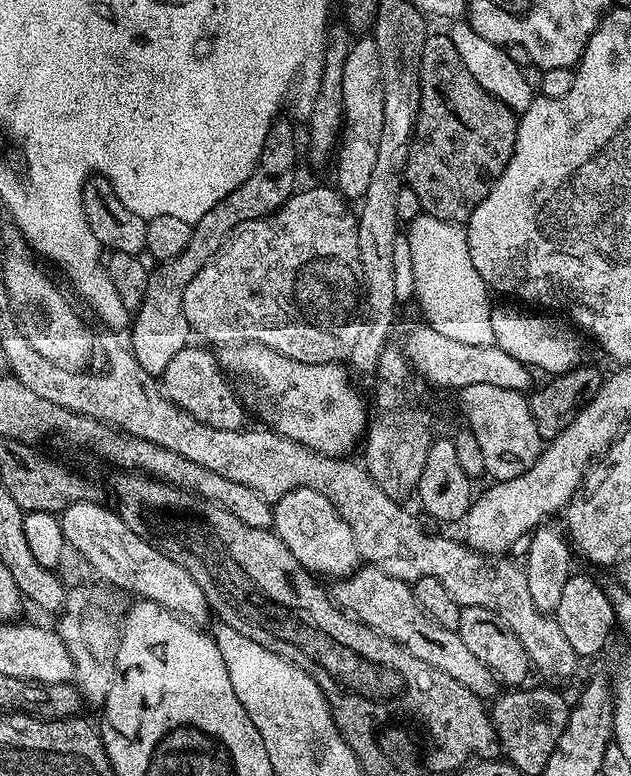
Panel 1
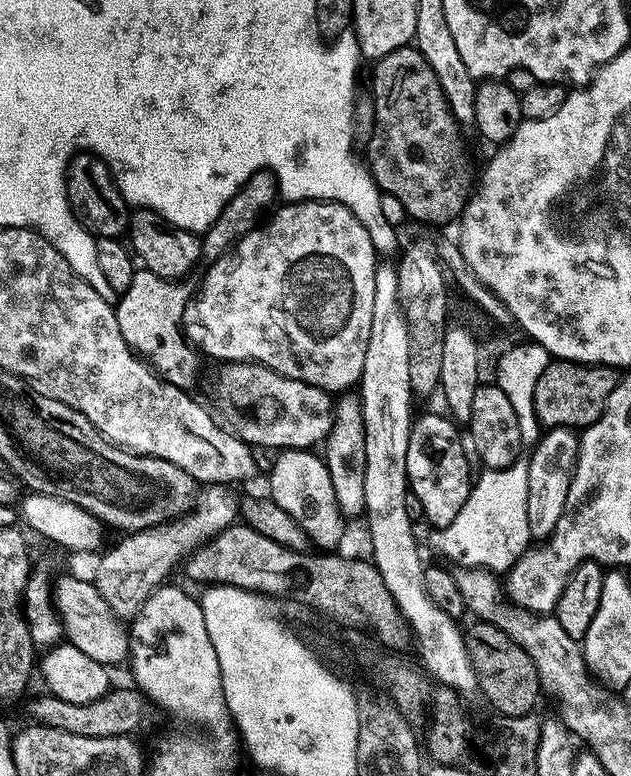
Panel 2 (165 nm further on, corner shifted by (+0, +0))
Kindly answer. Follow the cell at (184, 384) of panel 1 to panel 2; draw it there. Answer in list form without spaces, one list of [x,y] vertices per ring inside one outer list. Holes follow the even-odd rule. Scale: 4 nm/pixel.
[[[237,360],[221,363],[217,368],[220,369],[212,388],[212,396],[216,399],[215,411],[222,420],[224,415],[223,423],[245,444],[257,449],[312,450],[328,439],[334,411],[334,400],[329,393],[318,386],[279,376],[265,364]]]

